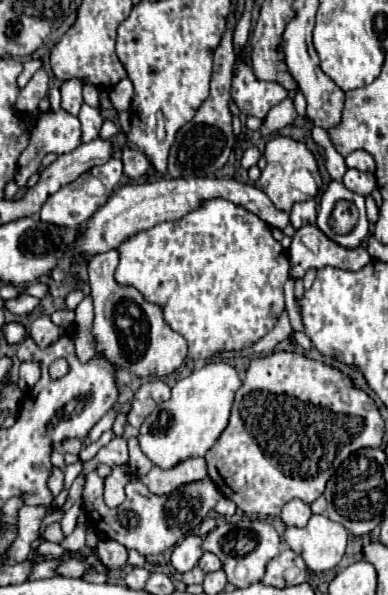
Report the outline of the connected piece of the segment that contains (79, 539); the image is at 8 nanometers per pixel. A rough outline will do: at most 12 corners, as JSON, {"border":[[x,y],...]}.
{"border":[[81,513],[75,531],[61,541],[67,551],[85,549],[83,523],[87,515]]}

